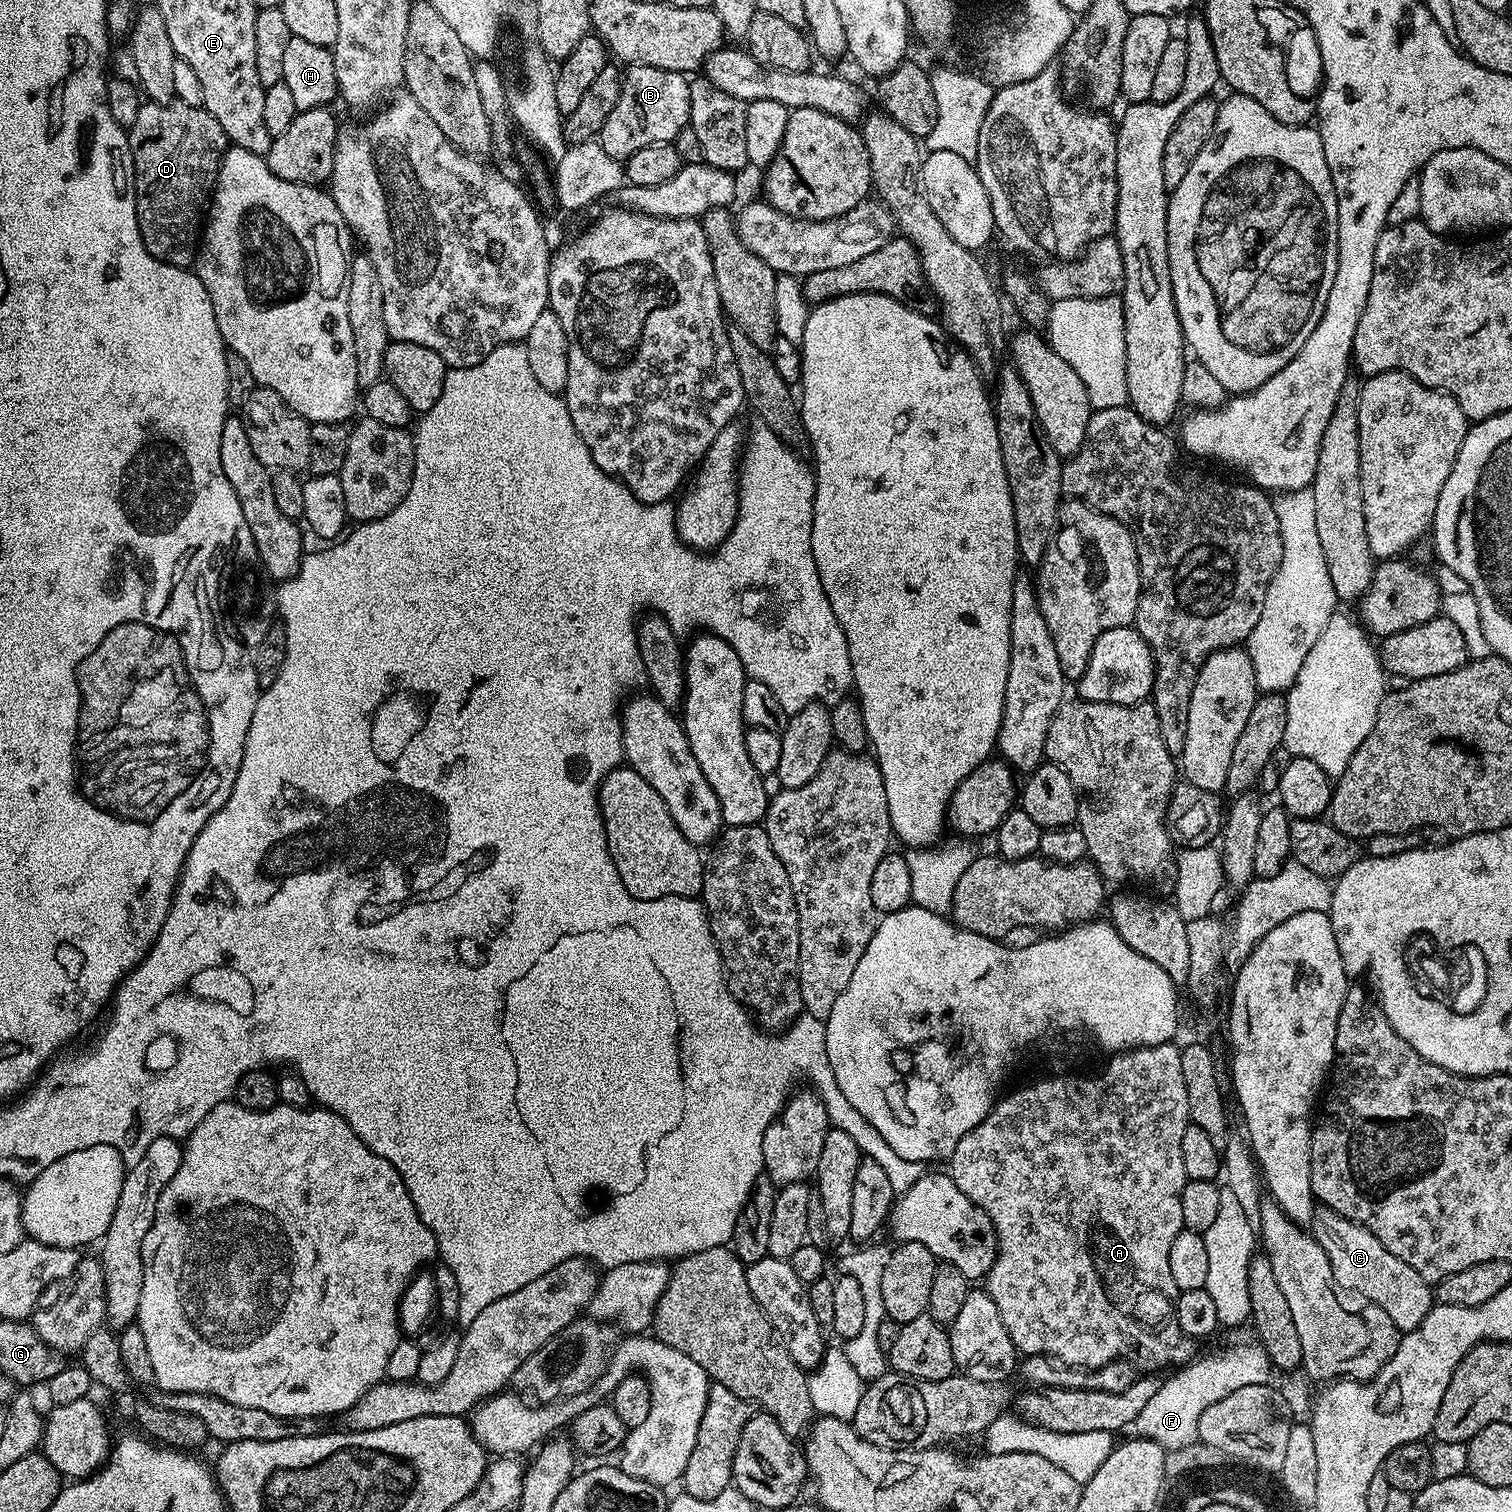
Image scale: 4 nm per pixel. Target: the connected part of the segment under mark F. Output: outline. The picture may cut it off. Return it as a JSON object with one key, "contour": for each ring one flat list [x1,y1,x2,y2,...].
{"contour":[[1250,1340,1230,1347,1227,1352,1202,1356,1177,1369,1177,1373,1168,1380,1161,1381,1158,1392,1150,1398,1136,1419,1134,1430,1141,1439,1156,1441,1165,1451,1197,1443,1198,1420,1207,1407,1244,1386,1271,1381,1272,1367,1259,1341]]}

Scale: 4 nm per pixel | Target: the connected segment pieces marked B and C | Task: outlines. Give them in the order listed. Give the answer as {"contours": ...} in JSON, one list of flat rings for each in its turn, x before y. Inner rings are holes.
{"contours":[[[631,65,620,81,618,102,610,110,610,118,602,126,598,142,610,158,627,160,634,150,654,146,654,142,675,141,678,130,689,127,689,77,682,72,671,72,654,66]],[[1320,1206,1313,1211,1310,1234,1318,1242,1318,1246,1326,1250,1326,1258,1330,1258,1333,1281,1341,1289,1349,1288,1350,1291,1365,1296,1369,1305,1381,1308,1401,1334,1414,1331,1434,1307,1433,1289,1424,1281,1422,1274,1418,1274,1414,1266,1406,1266,1402,1258,1394,1258,1394,1254,1390,1254,1390,1250,1386,1250,1386,1246,1382,1246,1382,1242,1378,1242,1378,1238,1374,1238,1374,1234,1370,1234,1370,1230,1366,1230,1364,1225,1355,1224,1345,1216,1339,1216,1334,1210]]]}

